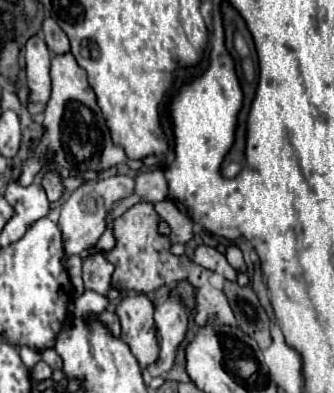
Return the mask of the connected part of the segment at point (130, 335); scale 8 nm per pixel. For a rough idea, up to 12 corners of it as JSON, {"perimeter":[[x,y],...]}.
{"perimeter":[[146,295],[116,303],[120,339],[144,369],[158,355]]}

